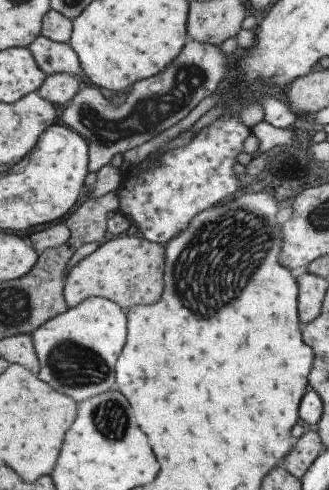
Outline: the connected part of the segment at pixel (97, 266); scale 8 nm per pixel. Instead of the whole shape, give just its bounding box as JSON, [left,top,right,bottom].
[62,234,163,311]

